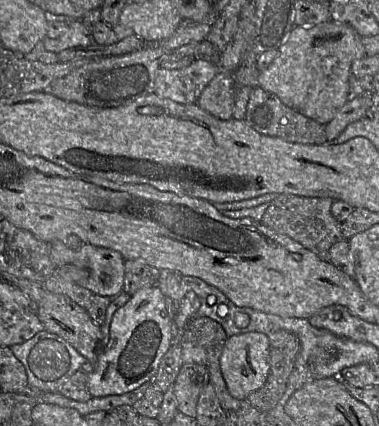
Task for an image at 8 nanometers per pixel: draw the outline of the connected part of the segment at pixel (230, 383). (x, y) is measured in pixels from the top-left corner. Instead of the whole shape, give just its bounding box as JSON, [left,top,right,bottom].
[221,332,270,400]

